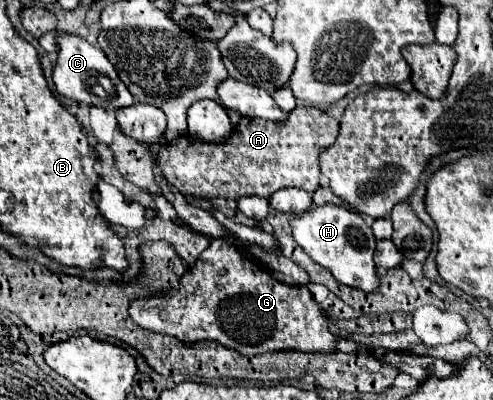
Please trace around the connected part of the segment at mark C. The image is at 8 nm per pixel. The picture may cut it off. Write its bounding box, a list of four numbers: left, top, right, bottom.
[53,33,133,109]

